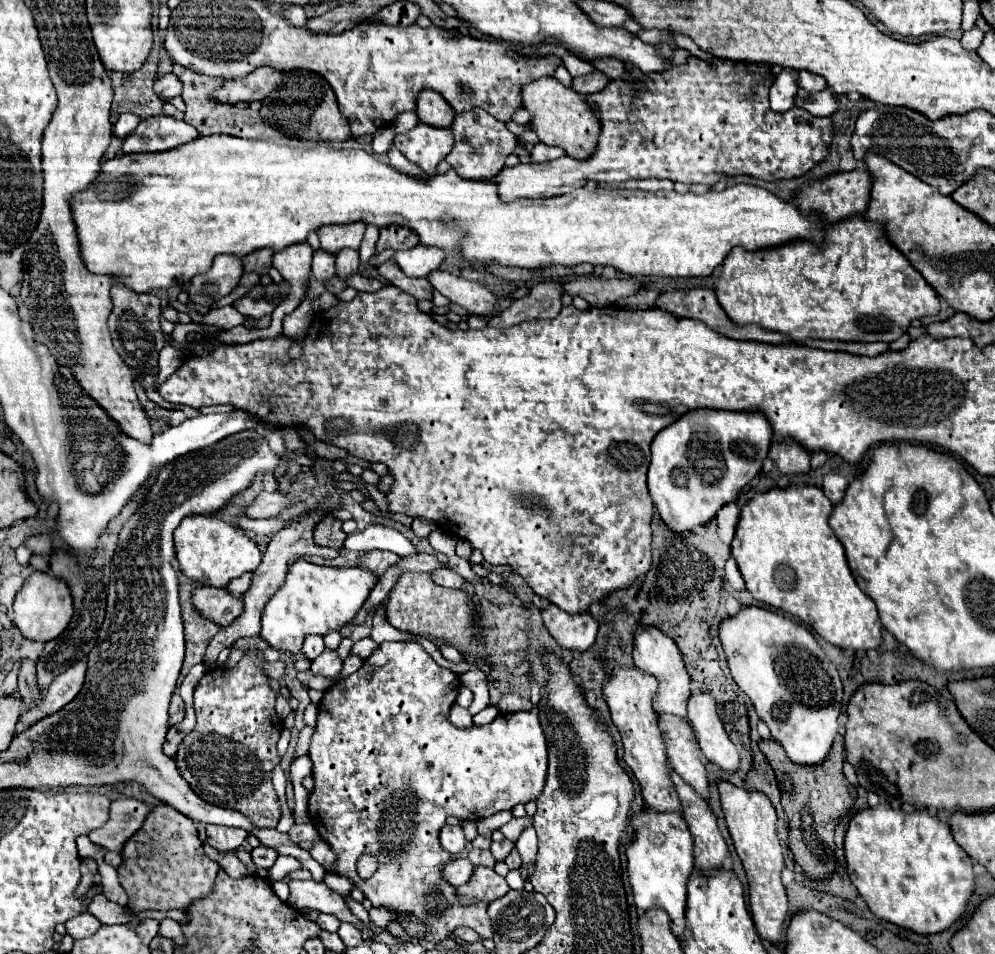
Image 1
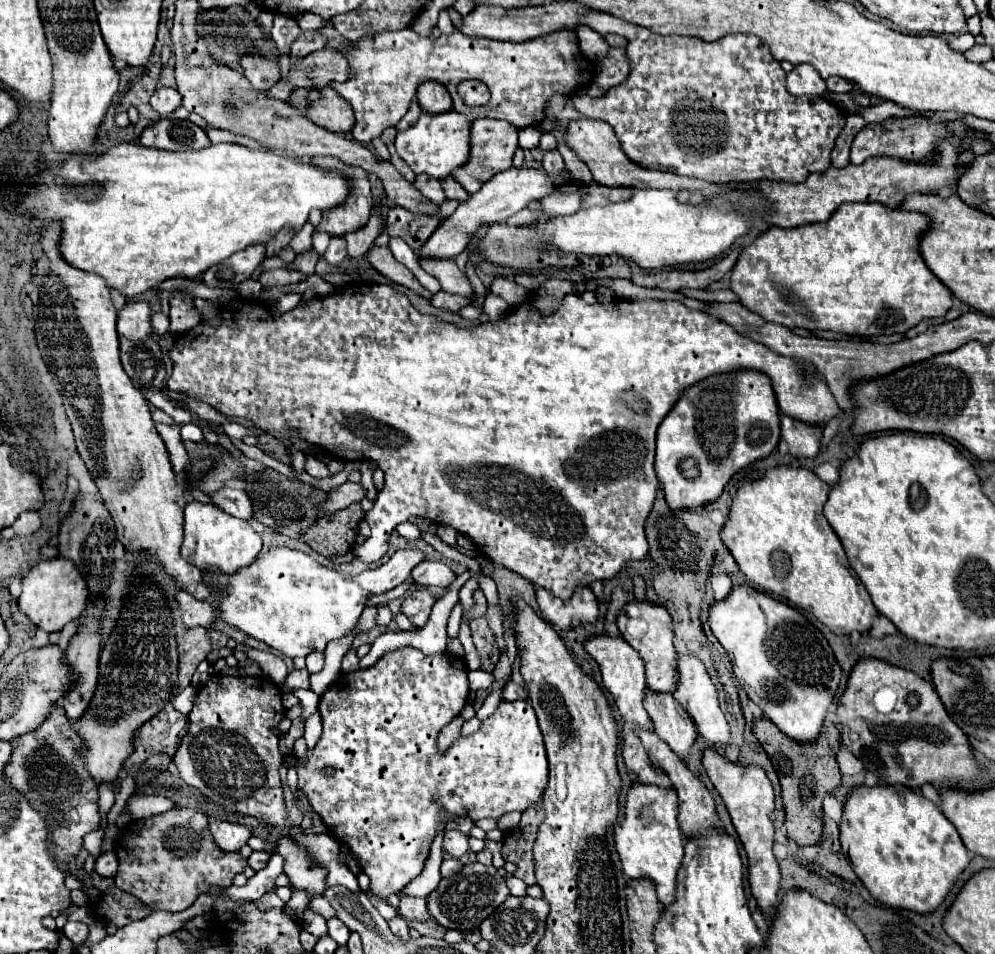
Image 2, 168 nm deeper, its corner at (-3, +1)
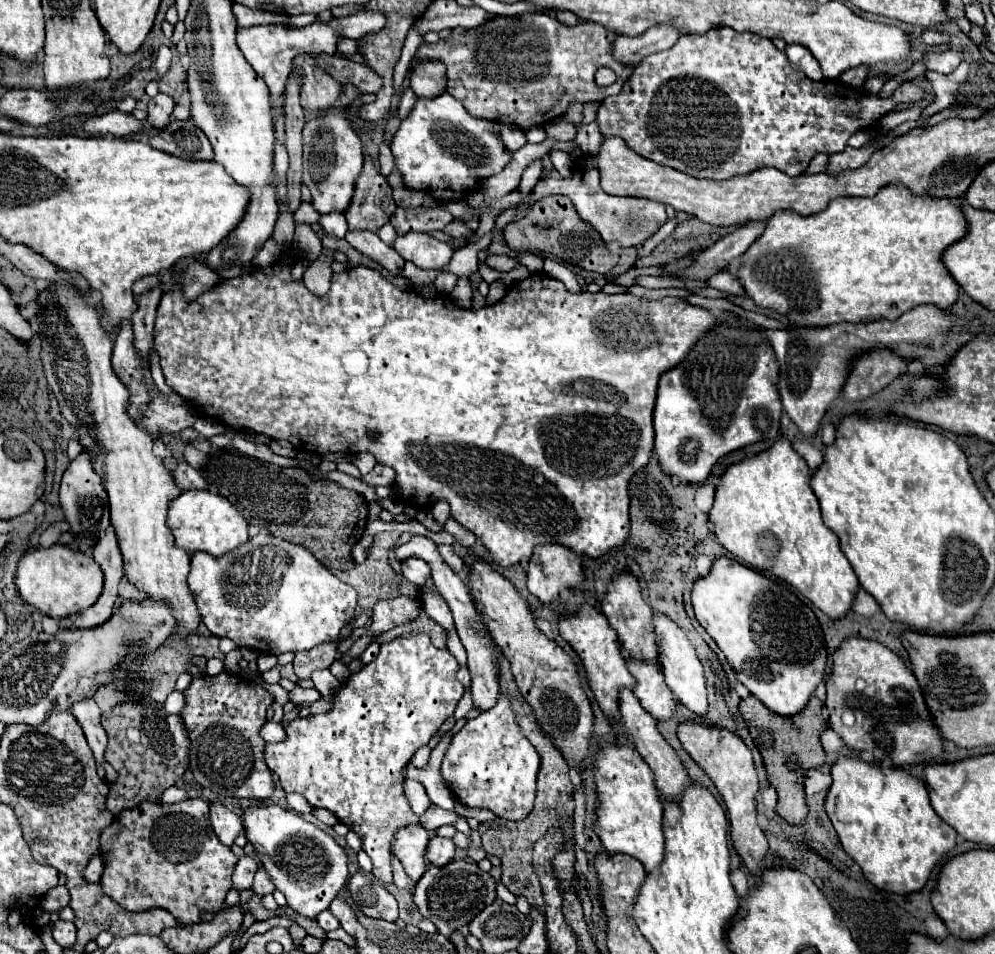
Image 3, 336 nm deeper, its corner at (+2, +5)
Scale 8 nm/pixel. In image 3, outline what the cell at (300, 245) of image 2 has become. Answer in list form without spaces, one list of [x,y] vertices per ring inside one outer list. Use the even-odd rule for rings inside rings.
[[[301,203],[301,207],[295,211],[293,219],[295,219],[295,223],[307,223],[307,225],[311,225],[311,223],[319,221],[319,213],[309,203]]]

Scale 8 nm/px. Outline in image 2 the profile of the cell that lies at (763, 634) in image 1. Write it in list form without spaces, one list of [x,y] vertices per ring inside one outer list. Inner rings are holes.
[[[734,585],[730,595],[712,601],[708,615],[710,629],[720,645],[726,649],[736,679],[748,693],[748,697],[762,707],[764,715],[776,723],[776,727],[796,741],[814,741],[824,723],[824,715],[834,701],[838,683],[840,683],[840,665],[834,659],[834,653],[822,635],[822,631],[812,625],[796,607],[778,601],[762,591],[756,591],[748,585]]]

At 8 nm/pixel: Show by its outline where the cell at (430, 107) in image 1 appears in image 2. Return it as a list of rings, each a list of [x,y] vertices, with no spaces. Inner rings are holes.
[[[426,81],[418,87],[418,103],[426,113],[446,113],[452,109],[452,99],[446,87],[438,81]]]

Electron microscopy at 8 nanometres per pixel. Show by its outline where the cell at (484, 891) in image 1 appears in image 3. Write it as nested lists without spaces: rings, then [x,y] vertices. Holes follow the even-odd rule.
[[[451,861],[445,867],[429,867],[417,881],[413,893],[413,901],[421,915],[433,921],[437,931],[447,937],[453,931],[469,925],[471,919],[475,919],[475,915],[479,915],[479,911],[483,911],[495,899],[495,881],[473,861]]]

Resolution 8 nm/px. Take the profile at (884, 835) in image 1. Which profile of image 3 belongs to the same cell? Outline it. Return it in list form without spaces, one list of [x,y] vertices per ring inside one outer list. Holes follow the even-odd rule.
[[[837,759],[831,767],[831,789],[827,793],[825,811],[839,835],[839,841],[847,855],[861,867],[863,875],[869,883],[873,883],[877,889],[907,895],[921,891],[931,873],[933,867],[955,849],[957,831],[949,827],[931,807],[927,787],[925,783],[917,781],[913,775],[909,775],[903,769],[893,769],[885,765],[869,765],[861,759]]]

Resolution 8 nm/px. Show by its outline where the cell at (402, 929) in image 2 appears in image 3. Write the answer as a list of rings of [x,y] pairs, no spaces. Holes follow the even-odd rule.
[[[357,873],[349,879],[349,891],[353,893],[355,903],[363,905],[367,915],[385,921],[397,921],[397,901],[379,881]]]

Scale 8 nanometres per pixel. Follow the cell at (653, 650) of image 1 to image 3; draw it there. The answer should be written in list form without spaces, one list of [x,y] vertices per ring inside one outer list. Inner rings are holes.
[[[621,573],[621,575],[613,577],[613,581],[607,587],[607,595],[601,601],[601,609],[603,609],[605,617],[609,619],[611,627],[617,631],[619,641],[621,641],[623,649],[629,653],[629,657],[645,661],[645,663],[659,661],[659,649],[657,649],[655,629],[653,629],[653,609],[643,599],[641,587],[633,575]]]

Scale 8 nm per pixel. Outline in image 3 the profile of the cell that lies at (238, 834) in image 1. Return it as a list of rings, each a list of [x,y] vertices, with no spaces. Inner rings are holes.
[[[213,803],[211,805],[211,817],[209,819],[211,819],[215,835],[227,847],[231,847],[235,843],[235,837],[243,831],[241,819],[233,811],[223,807],[221,803]]]

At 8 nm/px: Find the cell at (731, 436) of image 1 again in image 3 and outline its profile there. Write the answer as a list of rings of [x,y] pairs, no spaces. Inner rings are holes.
[[[723,317],[721,325],[699,339],[685,363],[661,375],[655,423],[655,453],[661,469],[681,483],[701,485],[713,465],[745,445],[775,439],[781,399],[777,393],[777,359],[757,333],[743,331]]]

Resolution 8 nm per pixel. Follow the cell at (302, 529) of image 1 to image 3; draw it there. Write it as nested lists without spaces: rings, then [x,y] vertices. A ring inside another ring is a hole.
[[[377,463],[367,477],[361,477],[361,481],[365,481],[371,487],[377,487],[377,485],[387,485],[389,487],[395,481],[395,471],[391,467],[387,467],[387,465]]]

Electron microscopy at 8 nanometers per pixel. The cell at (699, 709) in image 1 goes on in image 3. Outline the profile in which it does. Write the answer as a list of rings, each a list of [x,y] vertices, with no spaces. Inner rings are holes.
[[[655,613],[653,619],[655,625],[655,637],[657,637],[657,645],[659,645],[659,657],[661,657],[661,669],[665,675],[665,683],[667,687],[675,693],[675,697],[687,707],[691,709],[697,717],[705,719],[707,717],[707,689],[705,689],[705,673],[703,673],[703,665],[695,653],[695,647],[691,645],[691,641],[685,637],[685,633],[665,615]]]

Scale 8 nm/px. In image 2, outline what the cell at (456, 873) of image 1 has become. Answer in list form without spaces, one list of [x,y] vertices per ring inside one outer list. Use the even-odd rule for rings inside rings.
[[[448,857],[448,859],[444,859],[444,861],[442,861],[440,873],[442,873],[442,877],[450,877],[450,875],[458,873],[458,871],[460,871],[460,867],[462,867],[462,863],[460,863],[458,859],[452,859],[452,857]]]

